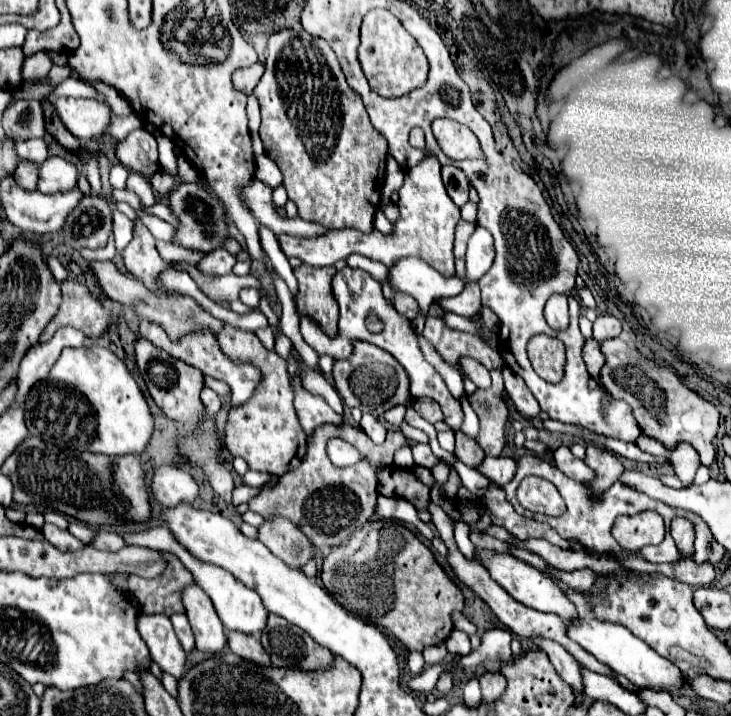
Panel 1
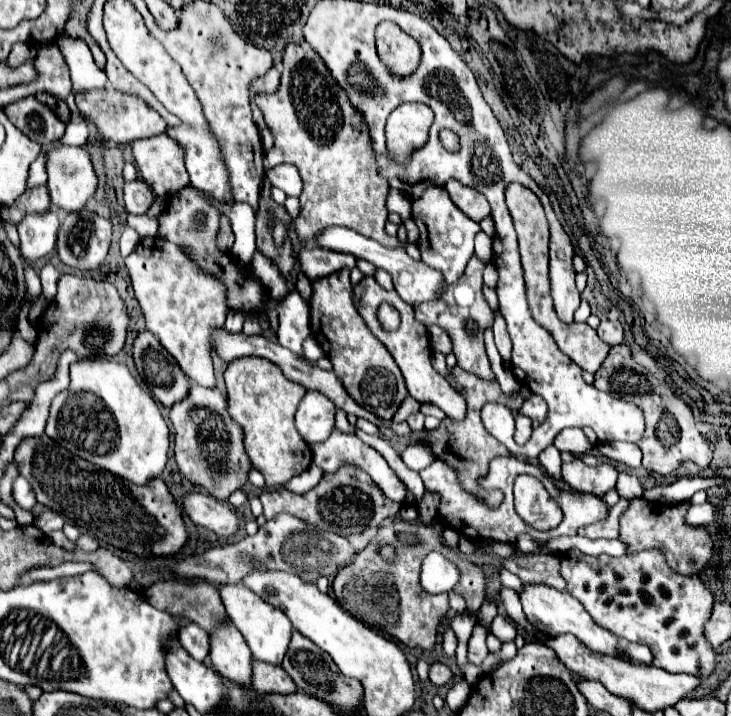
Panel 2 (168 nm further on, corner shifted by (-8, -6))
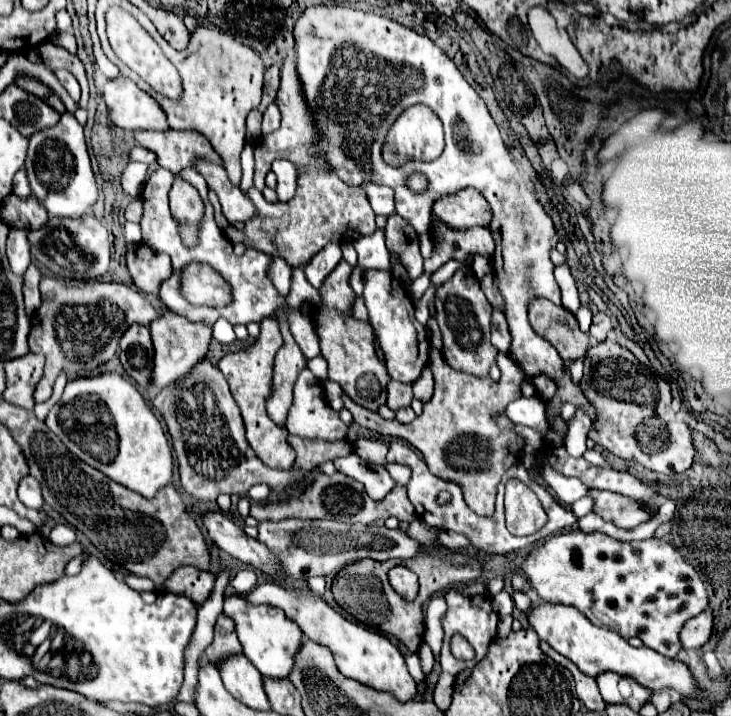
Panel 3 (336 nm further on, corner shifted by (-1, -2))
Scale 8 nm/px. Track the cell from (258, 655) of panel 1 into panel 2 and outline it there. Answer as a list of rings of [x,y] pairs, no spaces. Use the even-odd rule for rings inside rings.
[[[252,660],[252,686],[260,692],[294,692],[296,684],[292,678],[274,664]]]

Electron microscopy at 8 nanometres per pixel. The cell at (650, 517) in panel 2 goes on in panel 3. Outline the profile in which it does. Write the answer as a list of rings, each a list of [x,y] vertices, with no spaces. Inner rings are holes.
[[[589,490],[589,496],[595,502],[593,512],[597,516],[603,516],[603,520],[613,522],[619,528],[635,528],[641,522],[647,522],[649,518],[653,518],[653,514],[645,510],[643,504],[625,500],[625,496],[617,496],[615,492]]]

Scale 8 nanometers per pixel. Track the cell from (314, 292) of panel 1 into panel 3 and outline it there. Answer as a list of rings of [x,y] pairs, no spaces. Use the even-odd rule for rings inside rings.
[[[345,260],[337,264],[337,272],[333,272],[333,276],[325,280],[325,288],[321,288],[323,304],[317,306],[313,320],[321,340],[321,354],[329,362],[329,380],[339,382],[343,392],[355,404],[367,410],[377,410],[381,404],[387,402],[387,382],[391,378],[385,372],[385,364],[375,354],[373,328],[351,316],[351,304],[355,298],[349,286],[351,272],[353,272],[353,266],[349,266]]]

